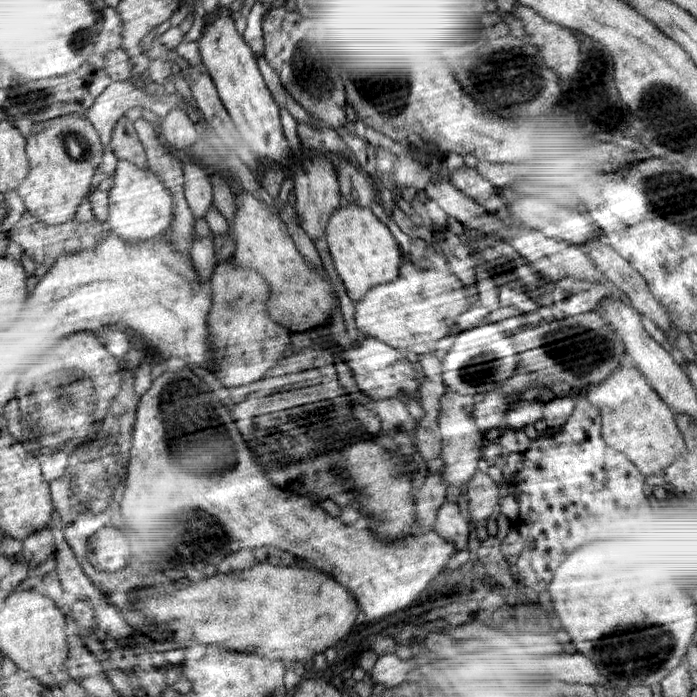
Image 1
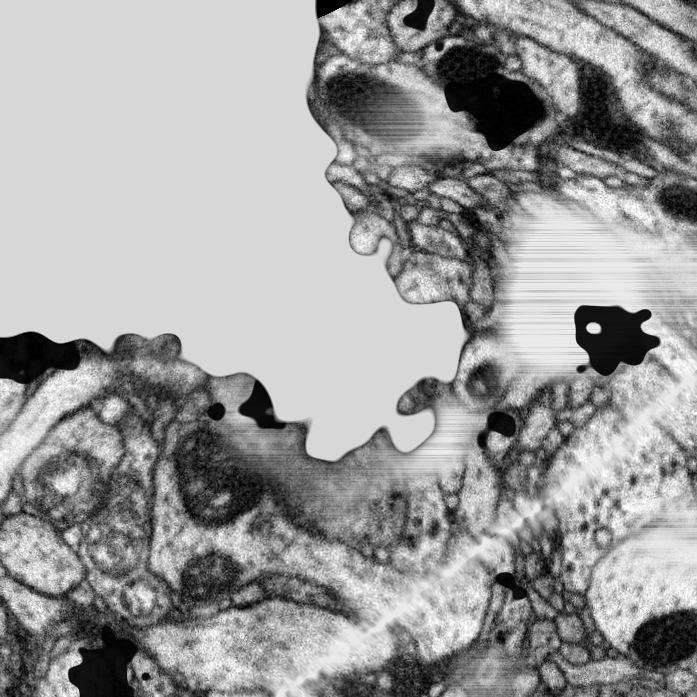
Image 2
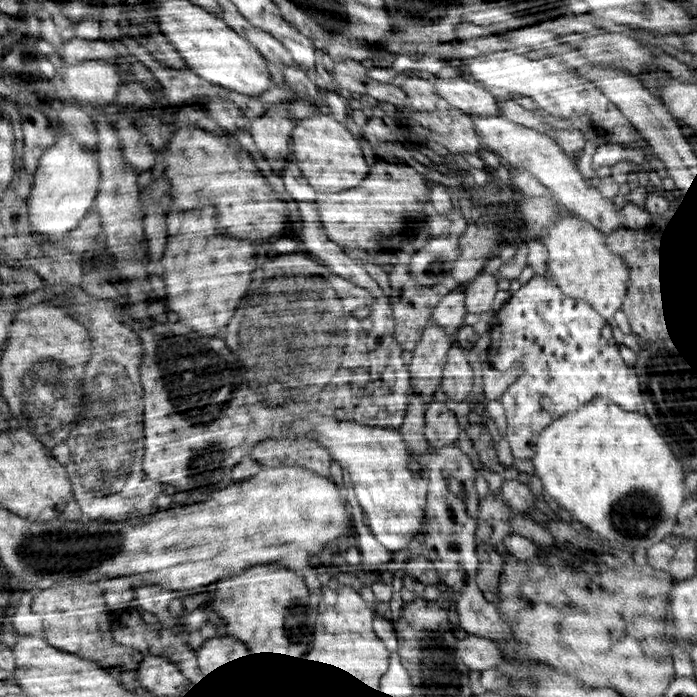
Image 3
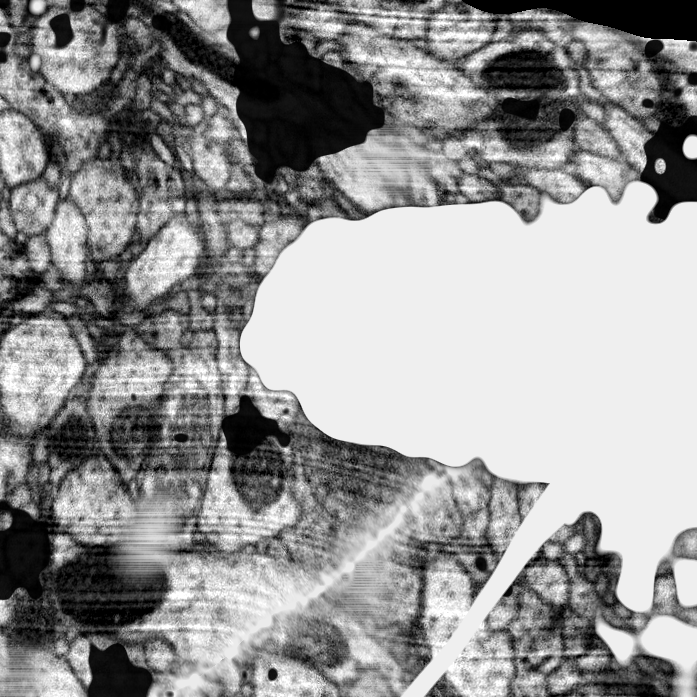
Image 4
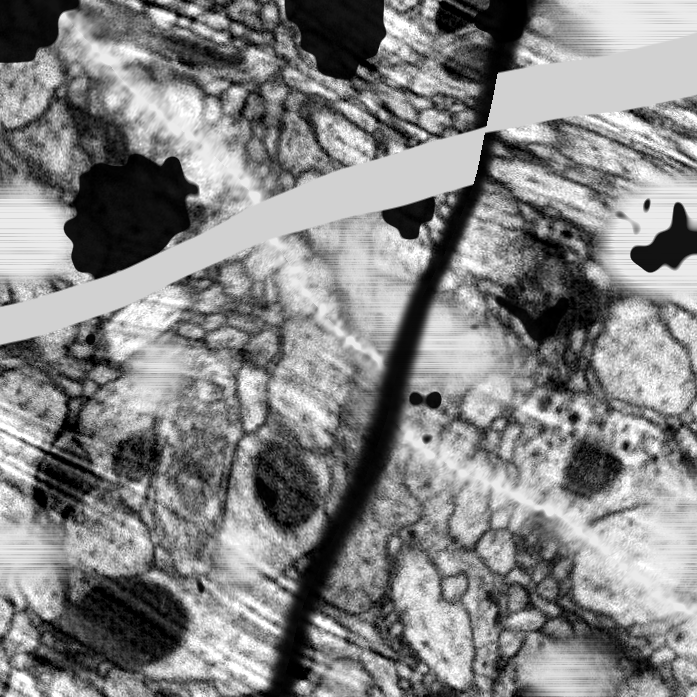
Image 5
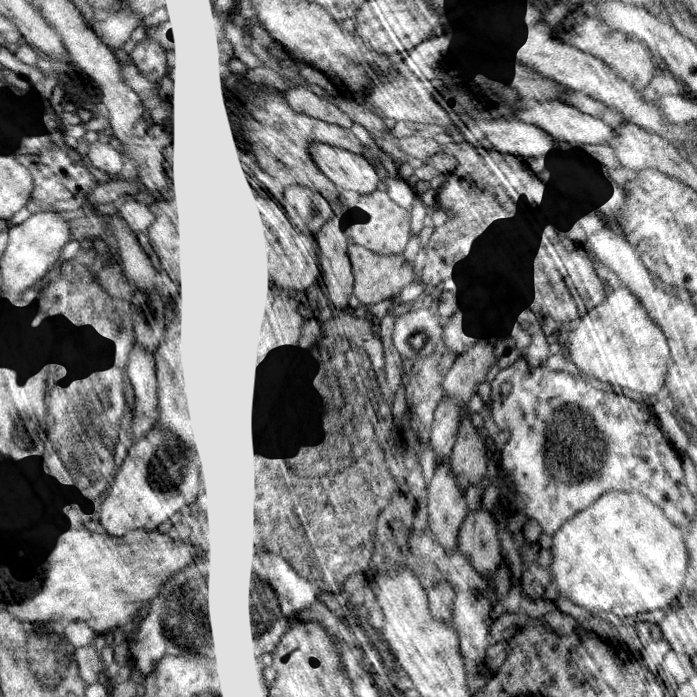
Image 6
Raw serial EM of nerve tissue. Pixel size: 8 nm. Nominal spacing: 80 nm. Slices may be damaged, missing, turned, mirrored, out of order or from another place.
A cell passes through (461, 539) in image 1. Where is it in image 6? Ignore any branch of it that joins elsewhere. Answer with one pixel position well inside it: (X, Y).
(480, 540)

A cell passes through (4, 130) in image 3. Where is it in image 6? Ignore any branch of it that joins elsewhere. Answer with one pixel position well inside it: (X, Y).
(3, 182)

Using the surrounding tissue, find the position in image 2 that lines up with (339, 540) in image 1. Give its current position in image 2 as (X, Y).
(371, 579)

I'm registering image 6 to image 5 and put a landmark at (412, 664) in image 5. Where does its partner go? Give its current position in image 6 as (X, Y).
(390, 663)

